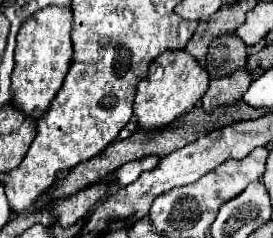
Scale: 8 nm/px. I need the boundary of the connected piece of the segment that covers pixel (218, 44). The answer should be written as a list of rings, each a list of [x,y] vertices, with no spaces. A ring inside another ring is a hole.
[[[226,34],[222,38],[212,40],[206,56],[206,70],[212,78],[224,78],[226,74],[234,74],[246,66],[246,46],[236,34]]]

